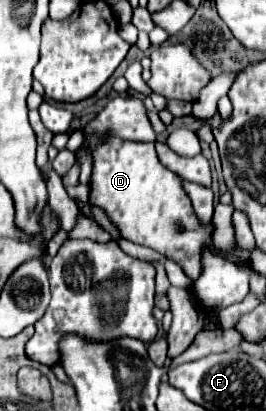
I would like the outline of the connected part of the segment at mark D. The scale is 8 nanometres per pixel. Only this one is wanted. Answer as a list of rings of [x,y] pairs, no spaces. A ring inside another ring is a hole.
[[[109,138],[93,150],[93,158],[91,202],[105,208],[123,238],[165,254],[195,280],[201,274],[201,246],[211,240],[211,228],[199,224],[183,180],[159,162],[155,144]]]

